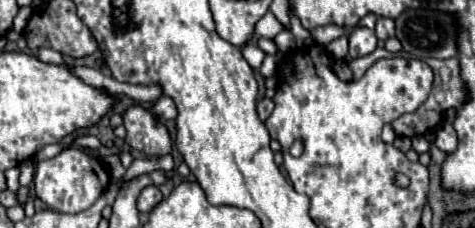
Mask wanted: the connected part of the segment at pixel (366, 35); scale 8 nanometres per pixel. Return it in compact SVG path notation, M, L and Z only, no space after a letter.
M355 28L349 34L349 58L371 54L377 48L377 36L369 28Z

